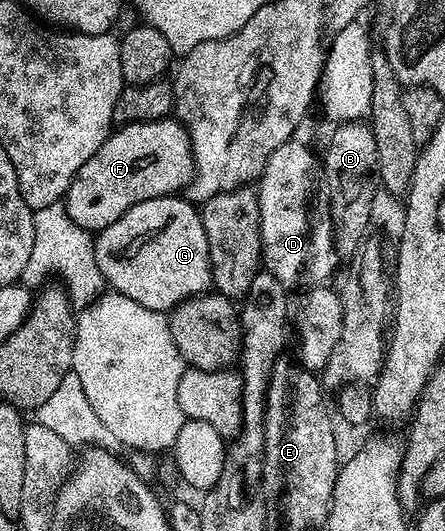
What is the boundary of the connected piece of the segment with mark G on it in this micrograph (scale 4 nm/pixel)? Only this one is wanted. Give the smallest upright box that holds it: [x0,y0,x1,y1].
[93,195,213,313]

